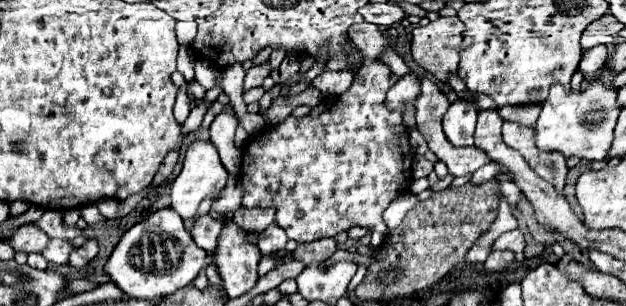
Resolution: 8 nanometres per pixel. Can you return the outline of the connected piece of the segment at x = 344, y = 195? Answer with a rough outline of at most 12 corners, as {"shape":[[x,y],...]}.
{"shape":[[367,60],[243,148],[245,208],[299,244],[385,234],[415,158]]}

